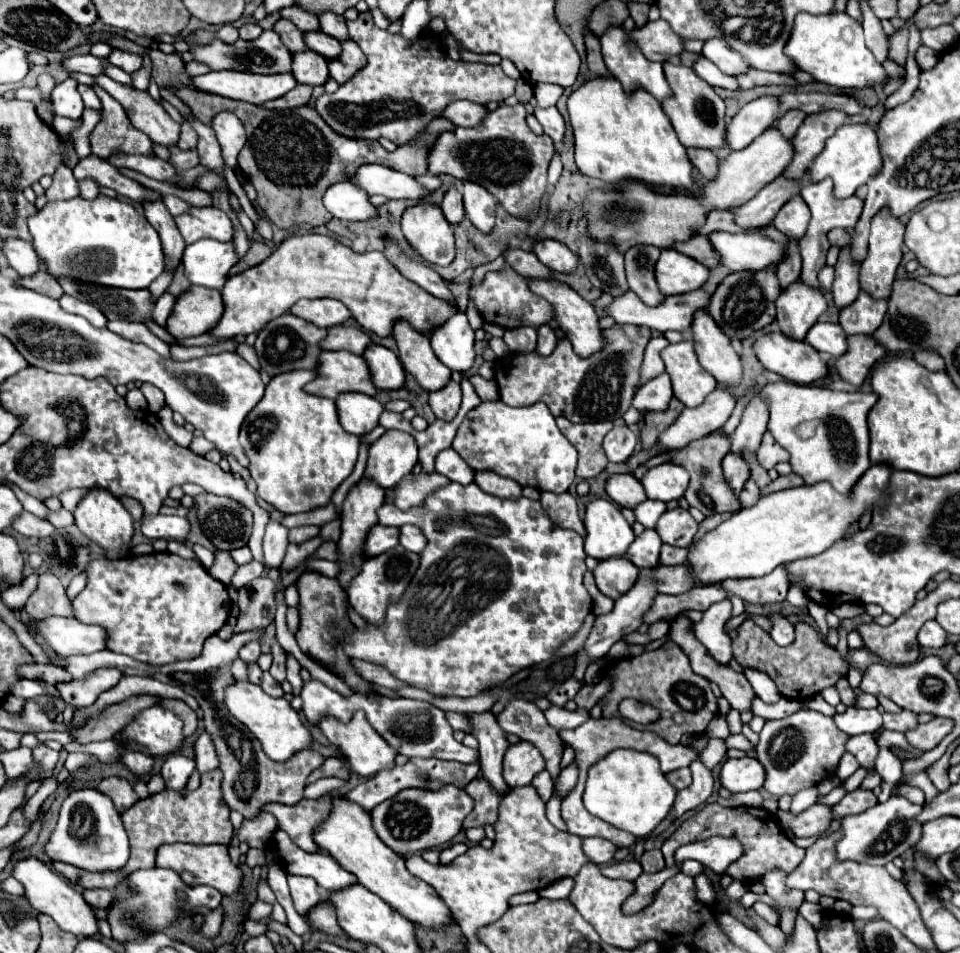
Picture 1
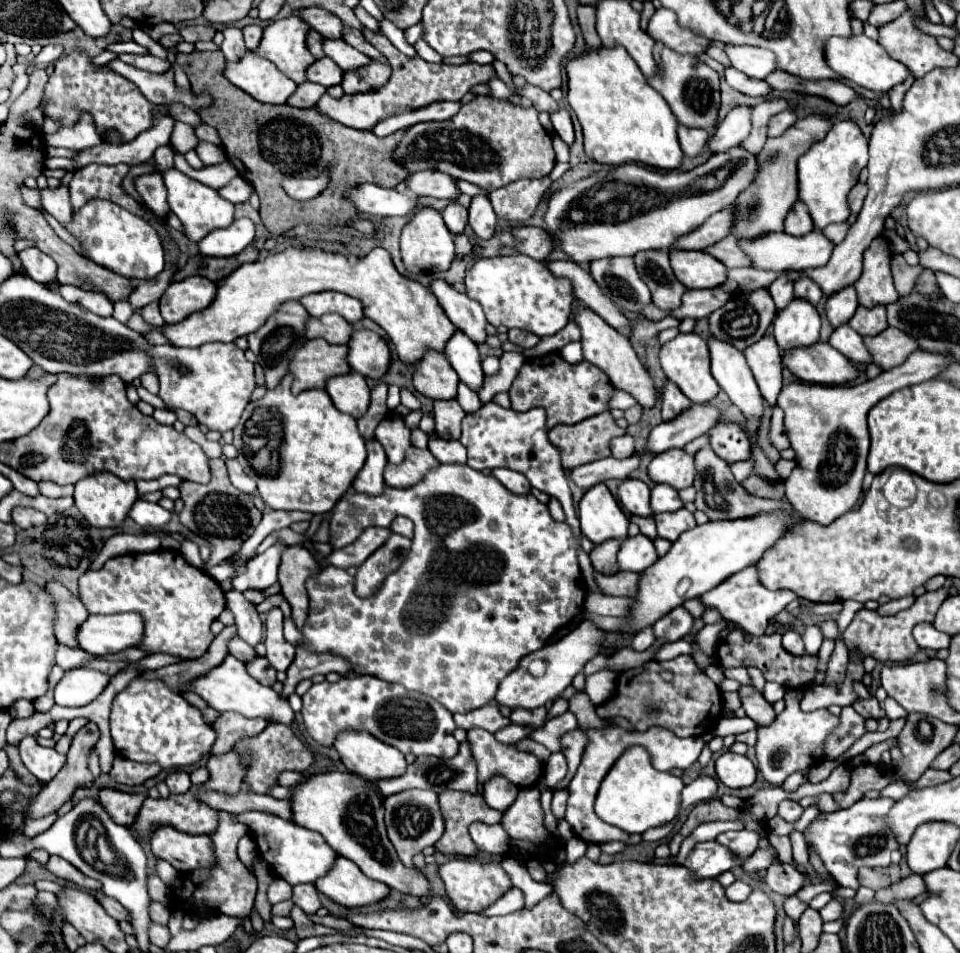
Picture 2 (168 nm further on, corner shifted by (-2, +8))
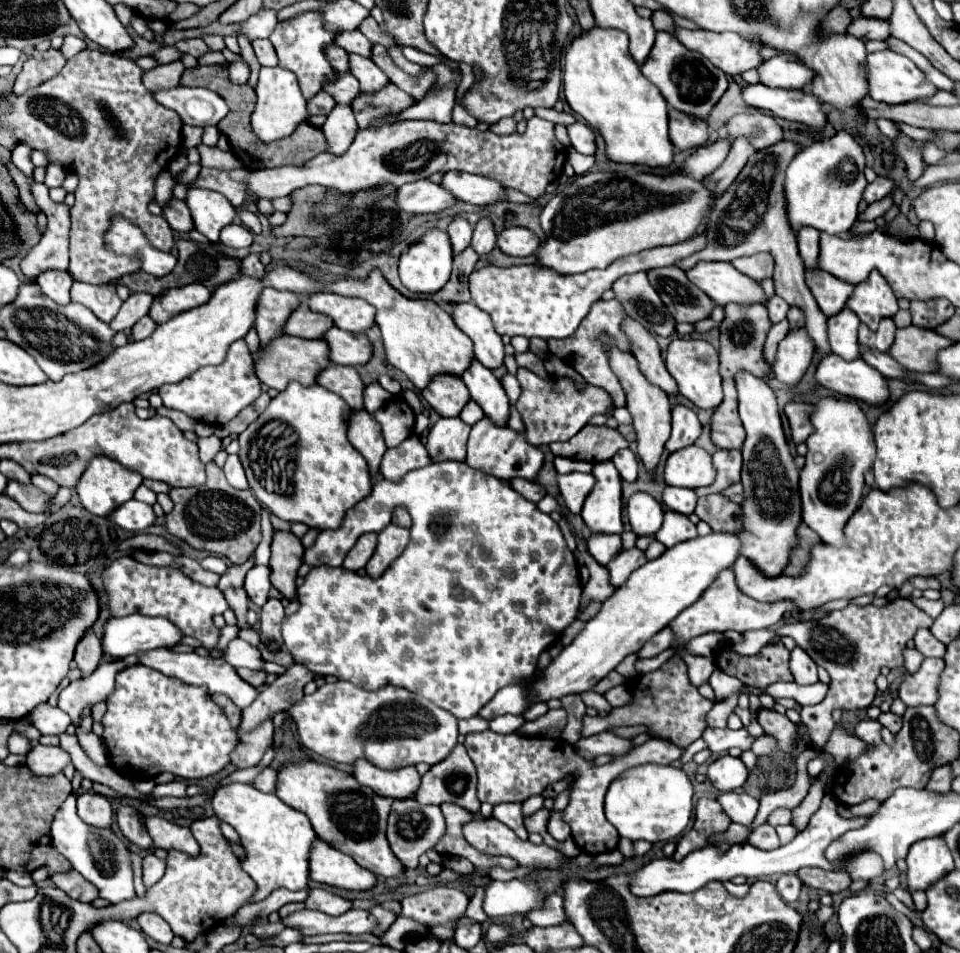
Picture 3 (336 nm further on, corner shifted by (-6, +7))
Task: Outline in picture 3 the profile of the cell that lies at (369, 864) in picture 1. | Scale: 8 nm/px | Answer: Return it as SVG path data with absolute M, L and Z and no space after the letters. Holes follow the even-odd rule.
M310 759L286 761L278 769L276 795L290 807L302 811L322 841L350 855L360 867L384 877L404 873L404 867L396 863L394 853L386 843L386 817L390 813L392 799L380 797L370 791L370 787L360 785L354 775Z

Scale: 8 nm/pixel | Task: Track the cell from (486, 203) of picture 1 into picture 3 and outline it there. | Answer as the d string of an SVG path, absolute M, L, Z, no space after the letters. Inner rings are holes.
M480 219L478 225L474 227L474 237L472 237L472 249L482 257L486 253L490 253L496 245L496 233L494 233L494 225L490 223L490 219Z

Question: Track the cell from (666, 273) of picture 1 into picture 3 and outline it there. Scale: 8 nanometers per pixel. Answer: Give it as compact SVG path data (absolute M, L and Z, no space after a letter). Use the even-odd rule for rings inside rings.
M698 263L698 267L690 269L686 275L722 307L728 303L748 307L768 301L762 287L754 279L740 273L732 263Z

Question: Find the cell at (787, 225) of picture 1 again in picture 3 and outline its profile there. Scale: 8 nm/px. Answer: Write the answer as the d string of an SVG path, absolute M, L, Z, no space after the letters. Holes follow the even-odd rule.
M802 227L802 231L798 231L796 235L798 239L798 251L800 257L804 261L804 269L818 269L818 241L820 241L820 231L814 231L812 227Z

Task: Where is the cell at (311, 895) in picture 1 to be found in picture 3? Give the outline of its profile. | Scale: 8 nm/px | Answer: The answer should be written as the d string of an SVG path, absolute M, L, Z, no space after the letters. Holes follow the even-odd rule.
M312 889L308 899L306 899L306 907L336 917L336 915L342 915L344 911L352 909L352 901L342 899L340 895L334 895L334 893L324 891L324 889Z

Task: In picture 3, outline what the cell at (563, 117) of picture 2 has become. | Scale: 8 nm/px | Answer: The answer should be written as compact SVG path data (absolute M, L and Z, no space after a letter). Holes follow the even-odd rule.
M574 123L568 127L568 135L572 141L572 147L582 155L594 155L596 153L596 135L588 125Z

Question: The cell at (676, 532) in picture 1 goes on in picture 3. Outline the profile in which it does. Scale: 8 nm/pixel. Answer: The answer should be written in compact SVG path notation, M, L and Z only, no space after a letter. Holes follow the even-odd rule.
M666 513L664 515L664 523L660 527L660 531L656 533L656 539L664 545L664 547L674 547L676 543L682 541L690 541L698 537L696 533L696 525L682 513Z

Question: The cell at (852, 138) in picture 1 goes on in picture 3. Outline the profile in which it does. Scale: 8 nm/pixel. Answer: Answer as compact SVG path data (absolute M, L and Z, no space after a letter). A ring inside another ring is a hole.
M846 131L830 139L822 139L802 149L786 169L784 199L790 229L798 233L802 227L840 235L850 231L858 217L858 203L868 181L864 179L864 151Z

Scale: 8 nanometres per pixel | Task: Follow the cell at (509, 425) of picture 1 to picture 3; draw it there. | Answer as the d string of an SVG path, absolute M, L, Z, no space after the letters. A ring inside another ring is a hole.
M484 417L470 431L466 463L472 469L480 469L482 473L492 475L492 477L502 479L502 481L510 481L516 477L534 479L538 475L542 463L544 463L544 455L538 447L526 443L524 435L514 433L510 427L494 427L494 423L490 423L490 419Z

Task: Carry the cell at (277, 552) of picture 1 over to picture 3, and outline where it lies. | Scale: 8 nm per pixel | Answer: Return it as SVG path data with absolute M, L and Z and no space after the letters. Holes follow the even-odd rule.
M252 567L246 573L246 581L244 581L244 589L250 597L250 601L256 607L262 607L268 599L268 591L270 591L270 567Z

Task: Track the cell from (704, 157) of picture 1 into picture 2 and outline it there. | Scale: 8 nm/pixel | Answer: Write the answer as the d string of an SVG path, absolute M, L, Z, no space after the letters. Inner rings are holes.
M680 126L678 138L680 138L680 146L682 146L684 154L690 158L698 158L702 154L702 150L706 148L710 136L706 130L690 130L686 126Z

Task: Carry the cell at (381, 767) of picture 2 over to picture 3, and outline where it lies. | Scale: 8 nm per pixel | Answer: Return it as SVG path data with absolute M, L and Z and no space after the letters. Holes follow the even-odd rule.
M358 759L358 763L354 765L354 777L374 793L390 799L414 799L422 779L414 767L382 771L366 763L366 759Z

